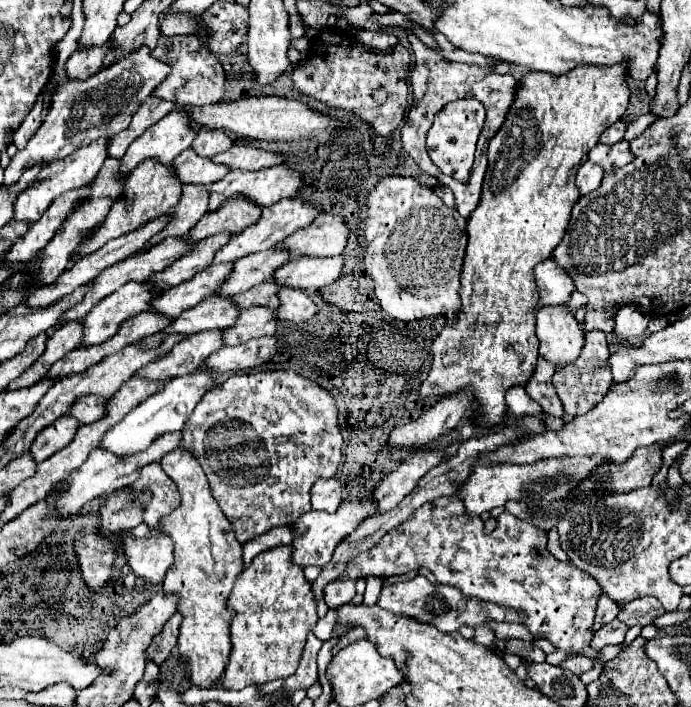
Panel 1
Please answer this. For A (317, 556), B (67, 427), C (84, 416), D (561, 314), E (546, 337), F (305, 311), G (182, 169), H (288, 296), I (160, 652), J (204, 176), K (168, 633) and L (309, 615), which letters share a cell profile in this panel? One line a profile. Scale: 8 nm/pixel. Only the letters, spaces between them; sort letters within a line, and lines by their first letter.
A
B
C
D E
F H
G J
I K
L

